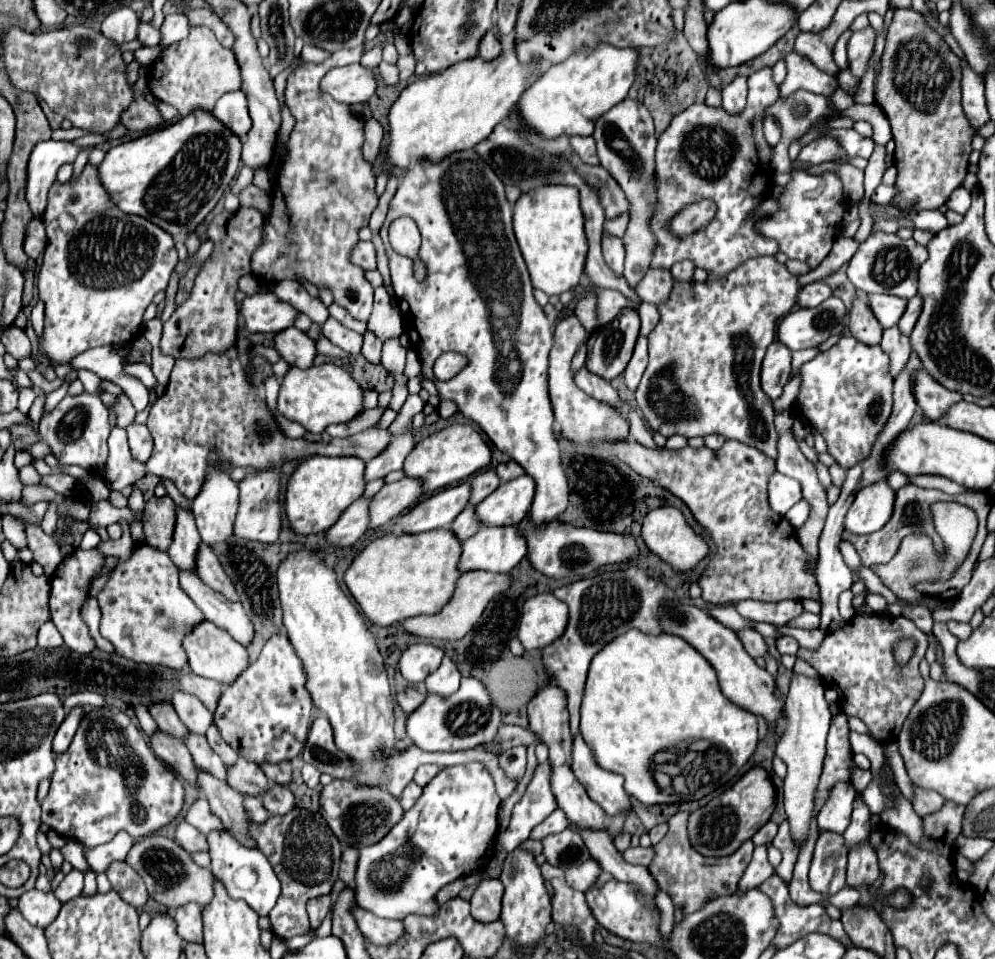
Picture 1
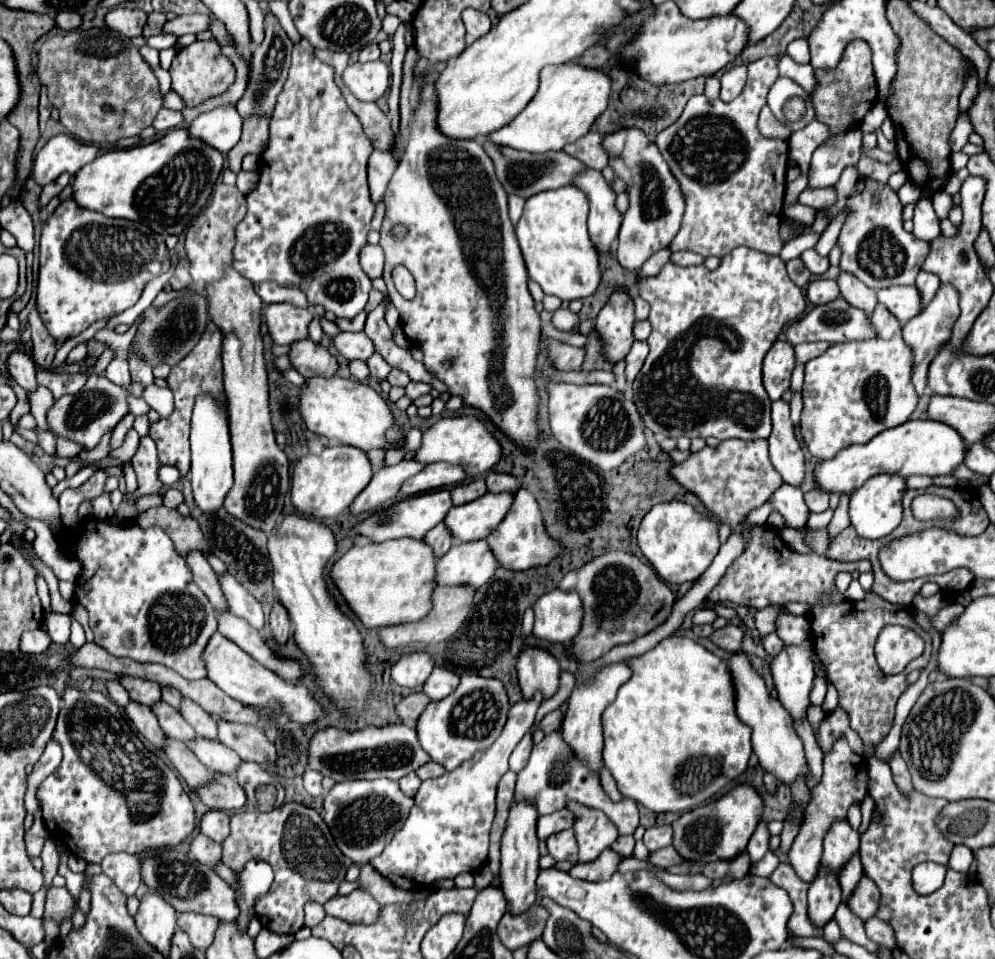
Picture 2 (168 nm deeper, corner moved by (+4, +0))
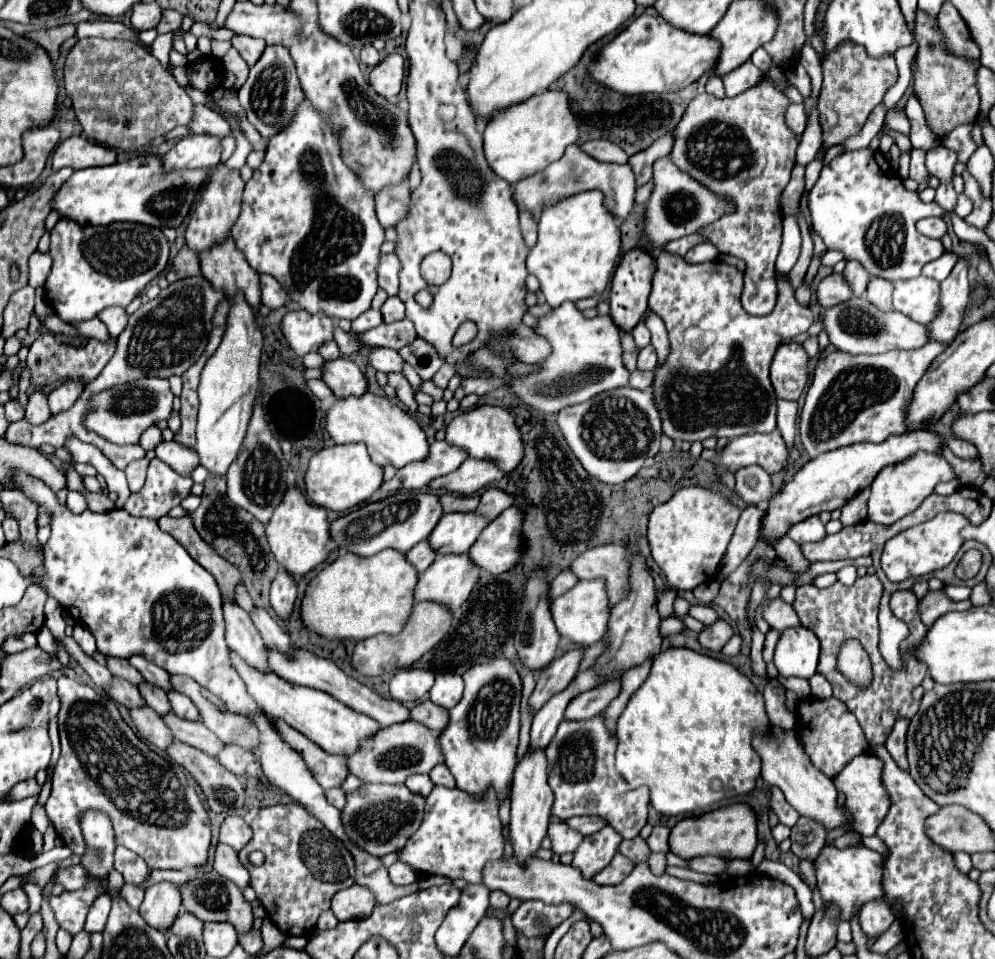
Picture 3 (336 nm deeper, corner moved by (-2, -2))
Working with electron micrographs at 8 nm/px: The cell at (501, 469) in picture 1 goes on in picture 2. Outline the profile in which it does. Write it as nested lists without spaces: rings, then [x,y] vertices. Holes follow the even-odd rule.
[[[488,473],[486,475],[486,487],[490,493],[502,493],[502,491],[518,491],[520,483],[516,477],[512,475],[504,475],[504,473]]]

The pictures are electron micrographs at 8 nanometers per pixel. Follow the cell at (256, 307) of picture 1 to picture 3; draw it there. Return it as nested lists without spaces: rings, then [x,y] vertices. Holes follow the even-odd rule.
[[[300,309],[300,311],[290,311],[290,313],[286,313],[284,319],[282,319],[282,333],[284,333],[288,345],[292,347],[292,351],[294,351],[296,355],[300,355],[300,357],[306,355],[308,351],[316,351],[324,341],[330,341],[330,339],[332,339],[332,329],[334,329],[334,321],[328,319],[324,313],[312,315],[312,313],[308,313],[308,311]]]

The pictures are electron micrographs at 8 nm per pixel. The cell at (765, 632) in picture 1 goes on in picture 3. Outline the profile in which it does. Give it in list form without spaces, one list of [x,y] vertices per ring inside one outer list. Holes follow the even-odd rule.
[[[692,605],[689,615],[705,625],[711,625],[719,618],[712,607],[705,605]]]

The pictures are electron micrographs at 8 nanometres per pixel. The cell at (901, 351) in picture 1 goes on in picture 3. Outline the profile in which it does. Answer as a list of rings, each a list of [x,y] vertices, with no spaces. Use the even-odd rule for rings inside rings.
[[[872,279],[870,285],[868,285],[866,299],[874,307],[884,311],[884,313],[892,311],[892,283],[890,281],[876,281],[876,279]]]

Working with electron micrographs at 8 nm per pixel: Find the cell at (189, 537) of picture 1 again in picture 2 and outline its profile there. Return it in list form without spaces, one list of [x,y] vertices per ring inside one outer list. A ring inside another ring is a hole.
[[[192,551],[190,555],[186,555],[186,561],[188,561],[188,565],[194,573],[194,581],[206,593],[206,597],[210,599],[214,609],[216,611],[226,611],[228,609],[226,607],[226,597],[222,595],[222,587],[218,587],[218,575],[210,567],[210,563],[204,559],[204,555],[200,555],[198,551]]]

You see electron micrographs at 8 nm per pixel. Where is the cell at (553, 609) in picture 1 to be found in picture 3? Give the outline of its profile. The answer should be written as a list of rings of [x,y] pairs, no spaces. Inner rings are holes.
[[[578,581],[570,591],[564,595],[556,597],[550,605],[556,629],[562,637],[570,639],[578,647],[588,647],[604,635],[608,617],[610,617],[610,607],[608,607],[608,597],[604,589],[604,581]]]

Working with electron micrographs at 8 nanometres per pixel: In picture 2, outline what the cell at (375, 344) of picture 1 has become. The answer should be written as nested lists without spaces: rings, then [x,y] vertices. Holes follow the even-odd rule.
[[[374,353],[372,357],[370,357],[370,361],[366,361],[368,363],[368,367],[370,367],[370,375],[372,377],[376,377],[376,379],[386,379],[388,377],[388,373],[390,373],[390,365],[380,357],[380,353]]]

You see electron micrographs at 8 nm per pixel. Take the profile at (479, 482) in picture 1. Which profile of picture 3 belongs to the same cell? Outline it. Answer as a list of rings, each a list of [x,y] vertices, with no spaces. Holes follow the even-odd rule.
[[[442,493],[440,495],[440,503],[444,507],[444,513],[452,513],[452,511],[474,511],[480,503],[480,495],[454,495],[454,493]]]

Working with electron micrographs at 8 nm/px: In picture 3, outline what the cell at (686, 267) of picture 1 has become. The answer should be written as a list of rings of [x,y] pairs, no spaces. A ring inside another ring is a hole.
[[[698,243],[696,247],[692,247],[688,253],[686,253],[686,261],[688,263],[706,263],[706,261],[716,261],[718,257],[718,251],[714,245],[708,245],[708,243]]]

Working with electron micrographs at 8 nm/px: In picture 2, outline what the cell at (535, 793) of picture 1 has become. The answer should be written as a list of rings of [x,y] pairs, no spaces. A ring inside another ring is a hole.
[[[552,731],[538,745],[534,745],[528,765],[518,773],[516,783],[516,799],[528,799],[538,805],[538,813],[554,813],[564,809],[570,801],[576,801],[590,809],[600,809],[616,827],[620,835],[632,835],[638,827],[638,807],[632,799],[622,797],[614,803],[602,789],[600,777],[594,771],[586,771],[586,763],[582,759],[574,759],[570,755],[570,747],[562,743],[562,731]]]

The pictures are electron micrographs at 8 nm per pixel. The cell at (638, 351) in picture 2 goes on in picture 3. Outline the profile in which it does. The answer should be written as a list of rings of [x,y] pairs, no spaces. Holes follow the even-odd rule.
[[[646,345],[644,349],[640,349],[638,355],[638,371],[654,371],[656,367],[656,349],[652,349],[652,345]]]

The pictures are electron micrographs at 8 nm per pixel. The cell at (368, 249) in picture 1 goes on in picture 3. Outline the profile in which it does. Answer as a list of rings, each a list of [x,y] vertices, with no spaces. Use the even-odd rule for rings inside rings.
[[[394,253],[380,255],[380,263],[378,263],[378,285],[388,295],[396,295],[398,293],[398,271],[400,271],[400,261],[398,261],[398,257]]]

